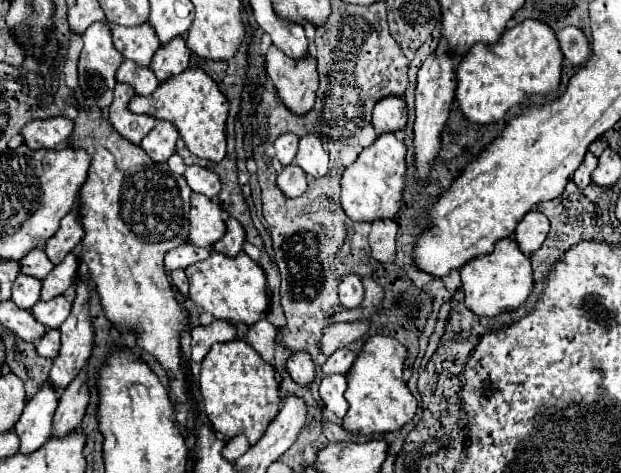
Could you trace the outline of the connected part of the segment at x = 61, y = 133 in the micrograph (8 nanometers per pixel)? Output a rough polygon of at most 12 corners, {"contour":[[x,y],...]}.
{"contour":[[47,118],[21,132],[33,150],[67,146],[75,128],[71,118]]}

